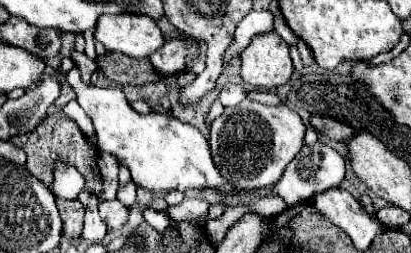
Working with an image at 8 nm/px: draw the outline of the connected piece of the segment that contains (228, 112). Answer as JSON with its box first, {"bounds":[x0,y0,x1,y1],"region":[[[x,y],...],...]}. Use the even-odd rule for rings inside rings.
{"bounds":[210,102,304,190],"region":[[[242,102],[234,108],[224,108],[224,114],[214,120],[210,132],[210,150],[220,174],[238,190],[258,190],[276,184],[288,162],[304,146],[302,118],[288,106],[264,106],[258,102]]]}

